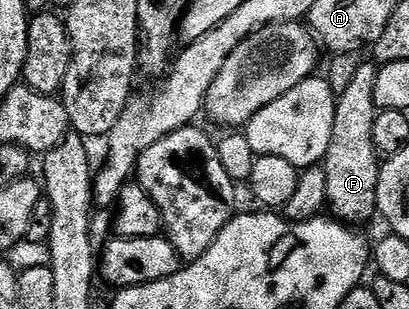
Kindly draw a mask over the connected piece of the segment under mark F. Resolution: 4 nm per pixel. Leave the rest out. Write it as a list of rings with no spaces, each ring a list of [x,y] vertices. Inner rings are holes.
[[[361,63],[350,86],[336,98],[334,134],[330,134],[330,150],[322,161],[326,174],[327,211],[341,224],[349,226],[364,226],[360,224],[377,215],[378,174],[382,163],[374,146],[374,118],[378,111],[374,102],[377,71],[375,63]]]

